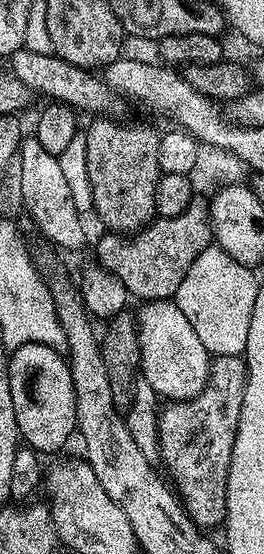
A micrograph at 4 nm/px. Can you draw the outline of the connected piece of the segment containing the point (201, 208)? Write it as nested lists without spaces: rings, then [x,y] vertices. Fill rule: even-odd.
[[[196,198],[188,210],[184,210],[184,214],[176,214],[176,218],[155,218],[142,231],[133,233],[129,238],[118,234],[102,235],[106,236],[98,240],[97,263],[120,278],[131,297],[139,296],[142,302],[168,300],[176,294],[180,282],[184,282],[188,266],[196,262],[204,249],[211,247],[210,206],[205,199]]]

